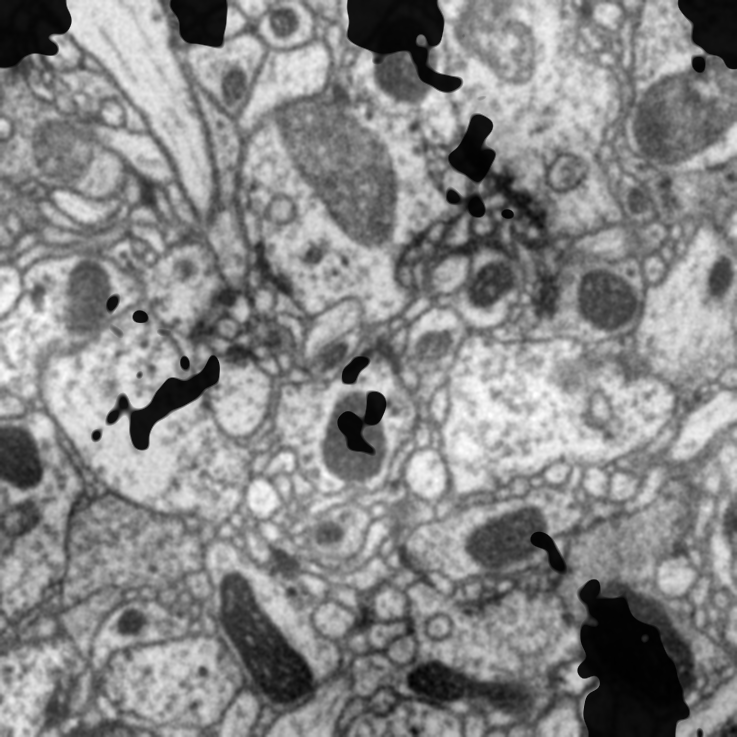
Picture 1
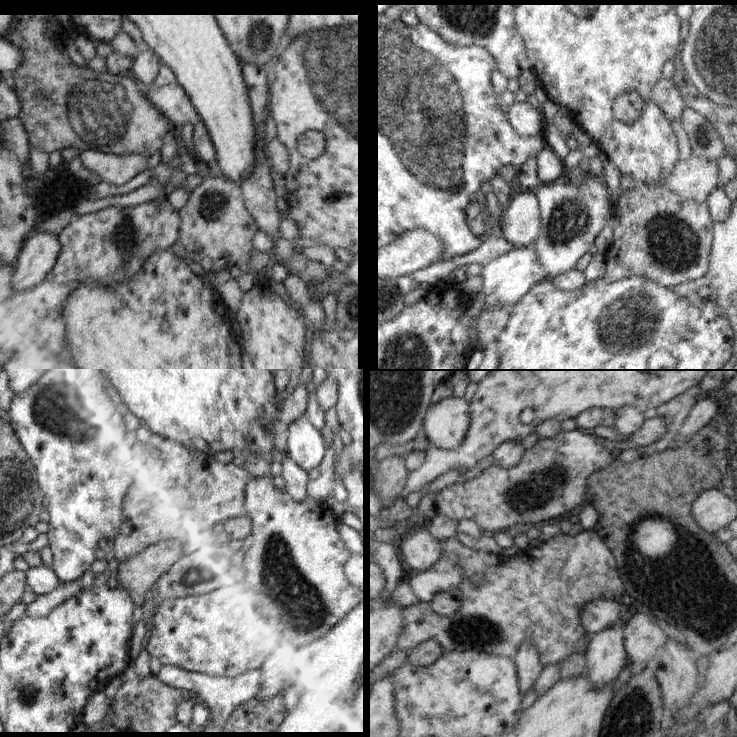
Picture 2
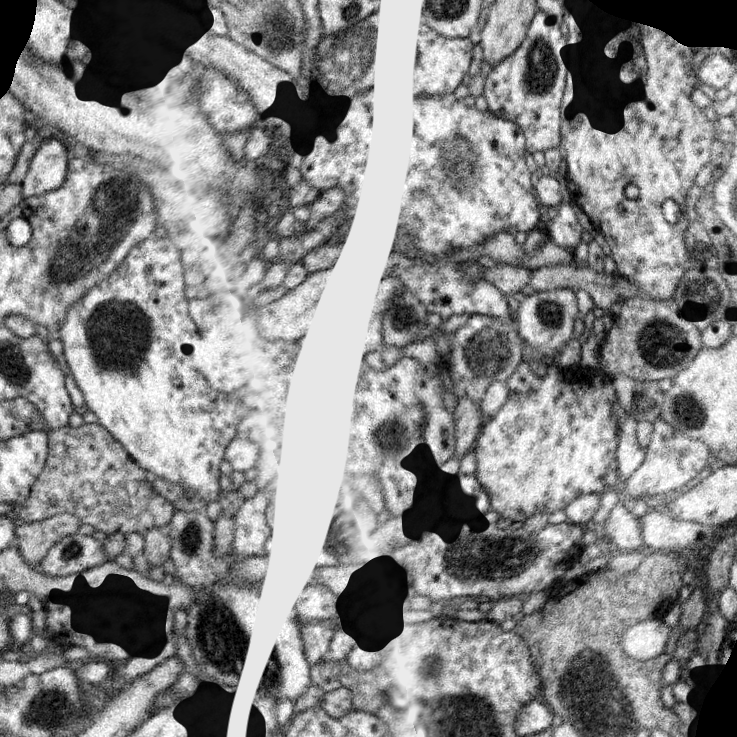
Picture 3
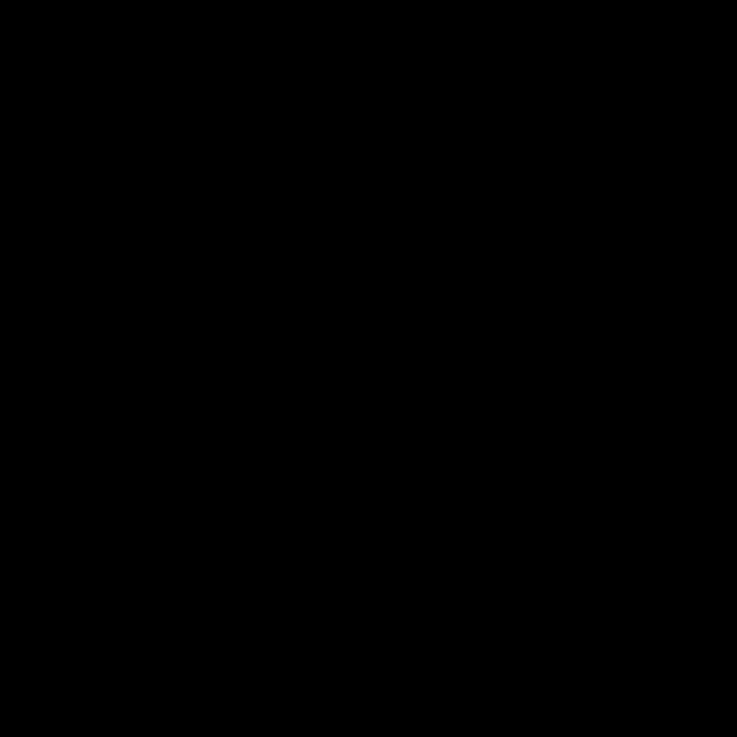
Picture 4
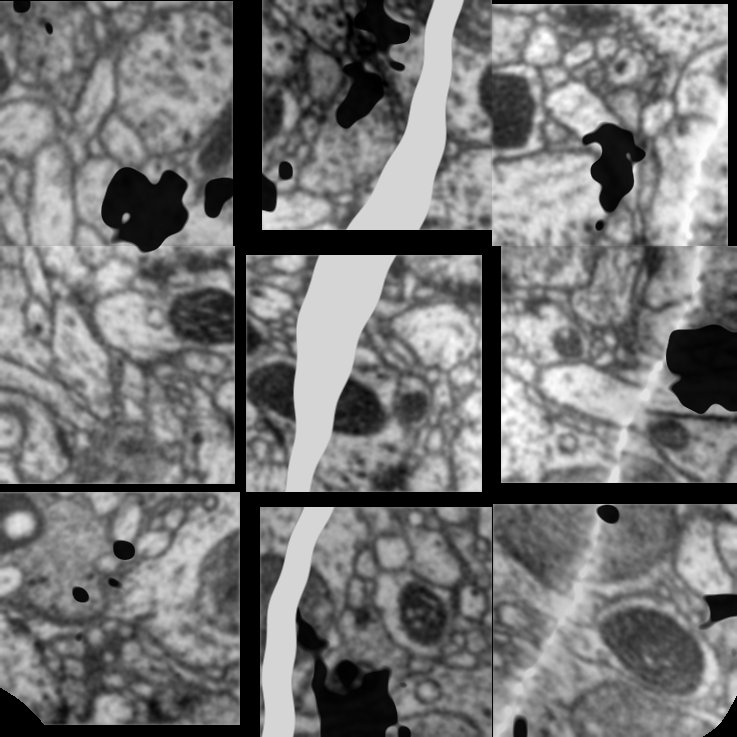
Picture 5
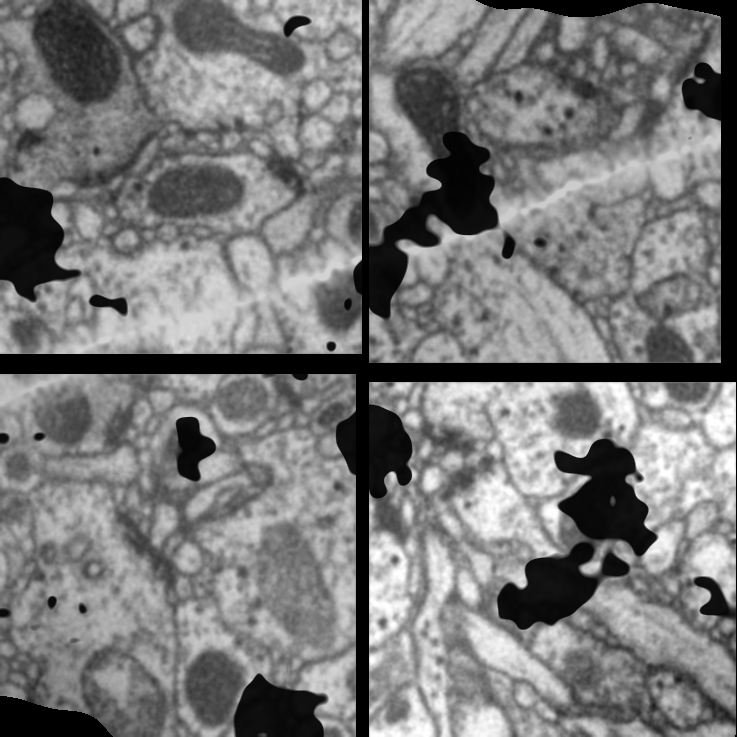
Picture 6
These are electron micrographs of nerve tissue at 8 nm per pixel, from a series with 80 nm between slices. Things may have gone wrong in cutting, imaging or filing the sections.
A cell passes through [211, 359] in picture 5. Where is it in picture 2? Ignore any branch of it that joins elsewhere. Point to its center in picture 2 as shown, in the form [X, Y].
[390, 479]

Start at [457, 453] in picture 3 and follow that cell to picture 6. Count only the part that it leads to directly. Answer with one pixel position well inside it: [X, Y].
[268, 332]

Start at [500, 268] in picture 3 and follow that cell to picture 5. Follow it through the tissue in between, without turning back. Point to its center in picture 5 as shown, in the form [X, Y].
[435, 563]

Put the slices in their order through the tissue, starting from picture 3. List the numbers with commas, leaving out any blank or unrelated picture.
3, 6, 1, 2, 5

